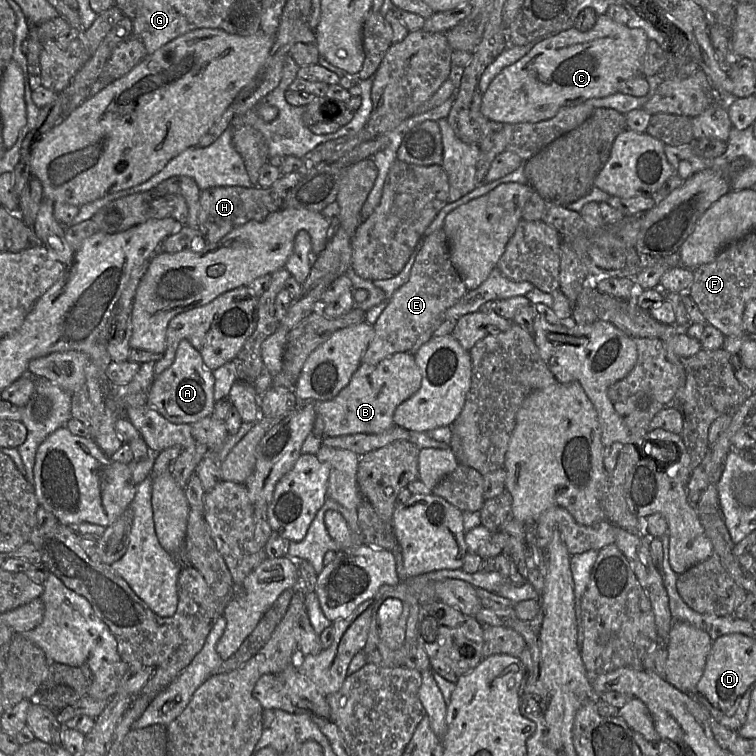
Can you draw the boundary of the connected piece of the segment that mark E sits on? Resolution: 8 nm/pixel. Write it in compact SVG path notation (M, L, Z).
M441 228L424 239L411 268L409 280L392 295L374 326L373 337L362 355L361 363L376 365L388 356L409 352L429 328L436 330L444 321L444 312L468 291L453 266L447 236Z

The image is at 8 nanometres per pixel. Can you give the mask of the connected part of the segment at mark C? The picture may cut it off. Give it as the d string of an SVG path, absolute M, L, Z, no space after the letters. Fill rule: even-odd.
M607 14L598 16L594 27L581 32L574 27L561 31L553 36L547 37L538 42L524 57L514 64L504 68L490 83L486 92L482 95L480 111L489 121L497 123L518 124L518 123L538 123L553 118L559 109L563 106L573 107L584 103L592 98L604 98L618 92L619 84L622 81L641 75L641 62L649 44L649 37L644 30L640 28L630 28L626 24L620 24L612 20Z

